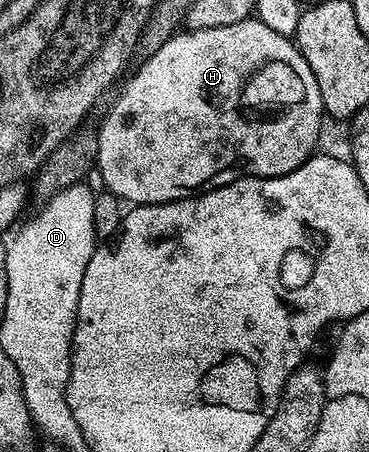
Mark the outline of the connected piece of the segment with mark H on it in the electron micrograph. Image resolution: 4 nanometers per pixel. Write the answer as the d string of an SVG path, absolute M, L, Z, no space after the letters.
M250 18L243 22L235 22L231 26L218 28L194 28L181 30L174 34L155 54L144 57L141 69L124 81L125 89L121 97L113 104L113 109L105 116L101 128L96 129L98 154L95 167L102 172L103 182L108 191L114 193L121 202L130 205L166 204L172 200L185 200L188 196L230 184L241 176L282 176L295 170L314 155L319 138L320 120L325 107L319 94L319 86L315 82L315 74L311 74L311 66L307 66L307 58L298 50L290 37L276 33L265 26L258 18Z

